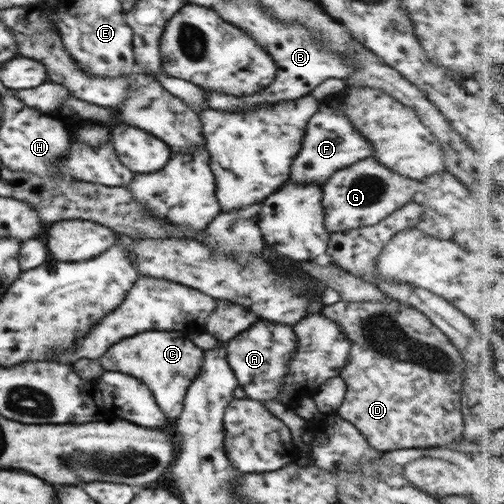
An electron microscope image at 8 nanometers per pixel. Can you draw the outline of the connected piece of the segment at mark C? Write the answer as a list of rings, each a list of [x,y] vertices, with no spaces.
[[[146,330],[120,339],[100,357],[106,371],[121,372],[140,379],[154,395],[156,404],[169,421],[181,416],[187,388],[193,384],[202,367],[204,351],[190,339],[188,332]]]

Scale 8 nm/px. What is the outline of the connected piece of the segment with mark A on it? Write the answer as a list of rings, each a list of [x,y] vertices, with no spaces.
[[[258,320],[248,330],[237,334],[224,344],[227,360],[236,375],[239,386],[244,389],[248,399],[264,402],[277,400],[280,394],[280,384],[288,372],[288,362],[292,362],[292,353],[297,347],[297,338],[293,326],[284,323]]]

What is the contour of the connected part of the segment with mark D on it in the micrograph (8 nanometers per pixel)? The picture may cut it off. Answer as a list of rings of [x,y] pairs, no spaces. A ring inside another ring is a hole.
[[[394,300],[346,302],[325,305],[320,312],[333,320],[350,341],[348,364],[339,377],[346,383],[346,394],[336,413],[351,422],[373,449],[384,451],[446,447],[463,440],[464,417],[461,392],[466,363],[460,351],[427,316],[408,304]]]

